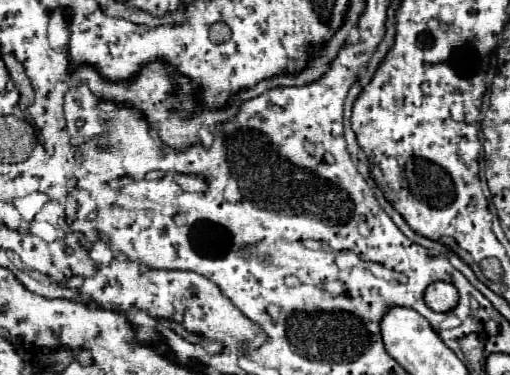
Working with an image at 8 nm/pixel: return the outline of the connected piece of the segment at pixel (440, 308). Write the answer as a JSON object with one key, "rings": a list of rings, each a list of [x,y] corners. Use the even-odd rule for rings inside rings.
{"rings":[[[433,282],[425,290],[425,304],[435,312],[451,312],[459,302],[459,292],[449,282]]]}

